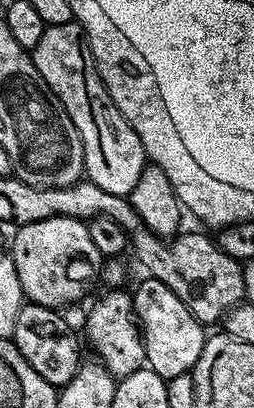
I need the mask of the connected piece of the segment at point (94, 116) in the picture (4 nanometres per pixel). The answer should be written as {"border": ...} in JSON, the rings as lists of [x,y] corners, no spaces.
{"border":[[[77,21],[47,26],[44,37],[40,37],[38,44],[32,48],[32,58],[40,77],[44,77],[44,81],[50,86],[54,96],[64,105],[68,117],[72,117],[72,125],[76,125],[80,133],[86,166],[85,178],[89,182],[100,185],[104,193],[129,197],[132,189],[136,189],[136,181],[140,181],[140,173],[148,165],[148,156],[140,137],[120,113],[120,109],[116,109],[108,89],[102,84],[90,52],[90,43],[86,40],[86,31]]]}

